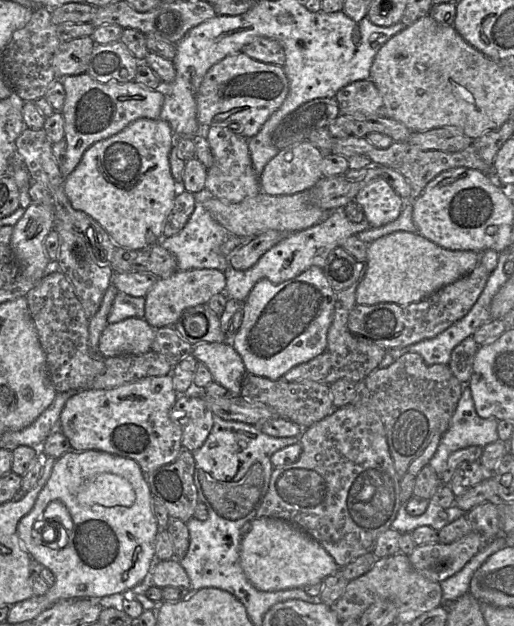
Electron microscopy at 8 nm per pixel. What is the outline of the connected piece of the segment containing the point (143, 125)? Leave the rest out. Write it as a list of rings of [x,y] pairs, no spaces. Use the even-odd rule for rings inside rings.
[[[140,118],[130,123],[121,132],[98,141],[84,153],[81,162],[65,178],[65,193],[75,210],[85,212],[98,222],[111,239],[119,246],[137,250],[148,247],[146,234],[151,232],[157,243],[163,239],[163,228],[173,208],[180,186],[172,176],[169,156],[176,142],[170,124],[161,118]]]

